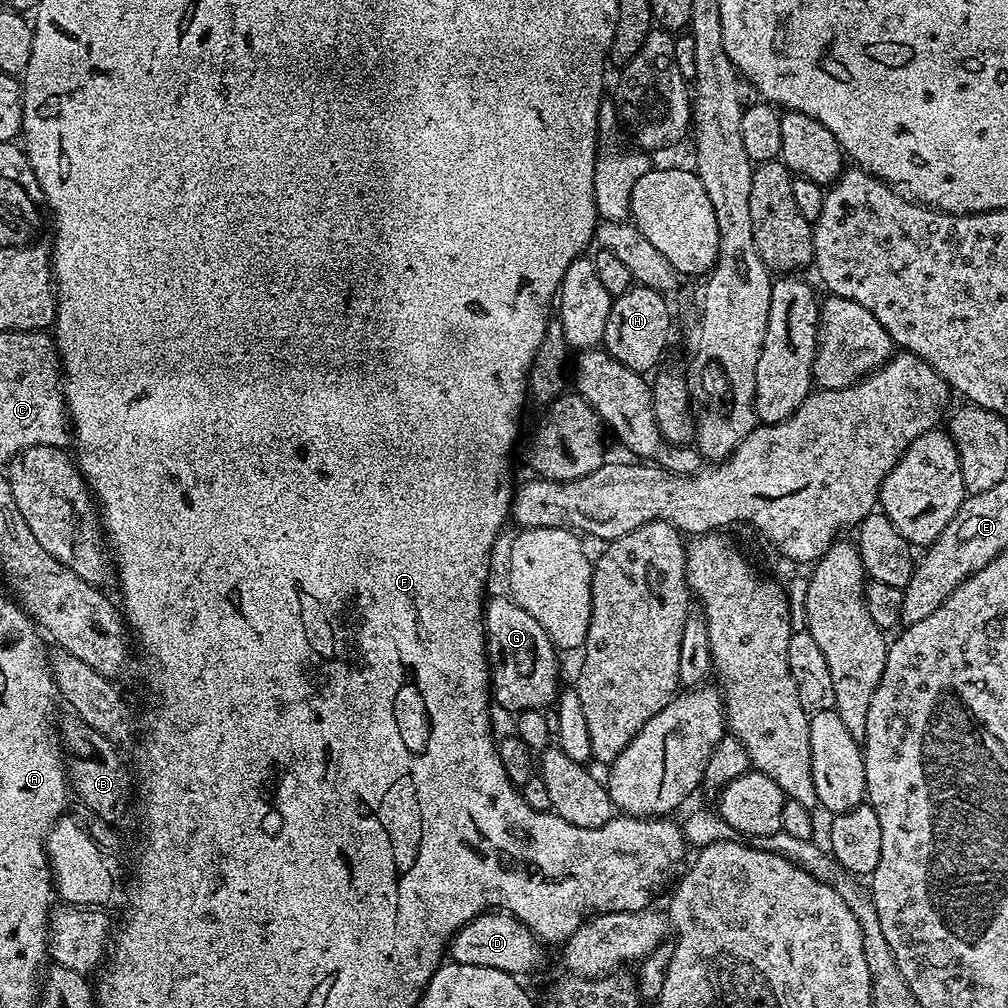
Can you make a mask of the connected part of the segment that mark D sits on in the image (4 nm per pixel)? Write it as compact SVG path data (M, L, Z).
M489 910L484 915L462 926L453 936L450 956L457 964L486 966L524 978L527 972L536 972L544 964L545 945L521 920L500 910Z

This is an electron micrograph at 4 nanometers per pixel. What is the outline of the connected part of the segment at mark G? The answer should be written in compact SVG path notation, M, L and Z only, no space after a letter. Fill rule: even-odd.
M509 595L492 597L485 603L484 630L490 663L490 694L493 701L512 714L549 707L560 690L558 650L533 617Z

